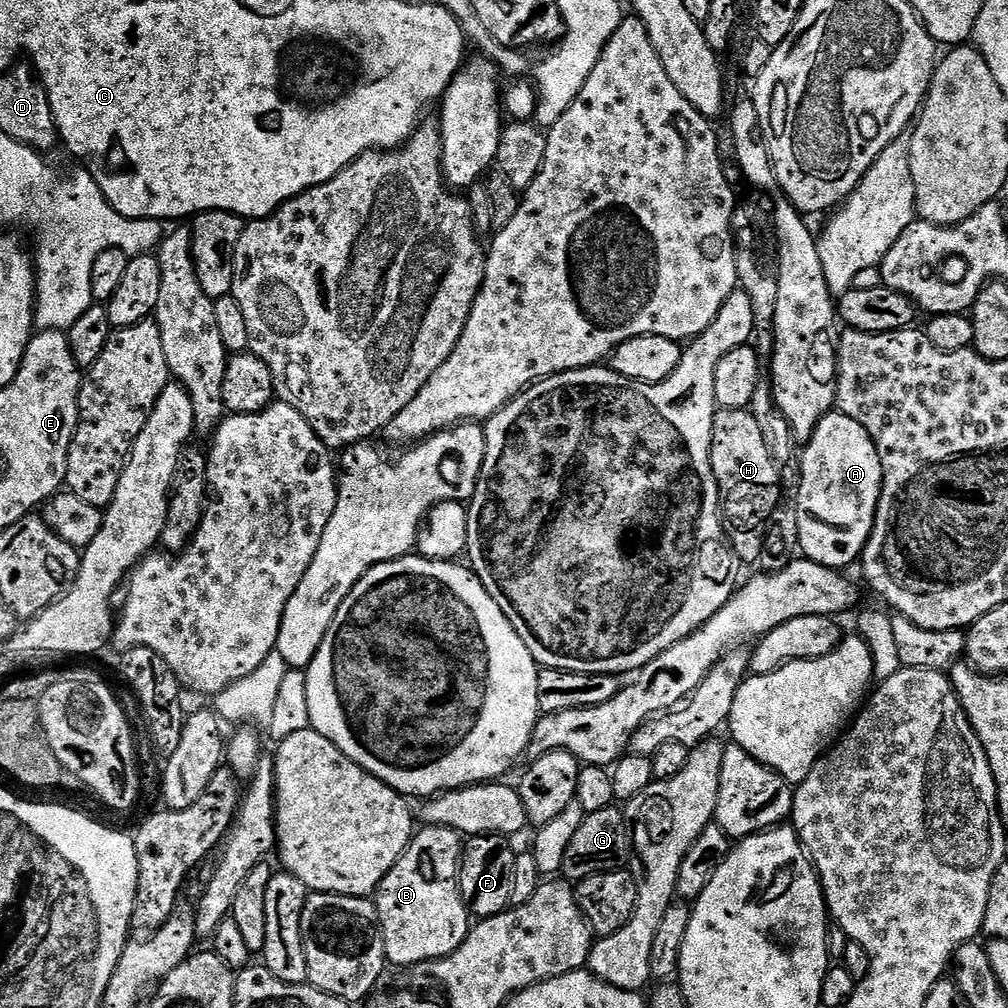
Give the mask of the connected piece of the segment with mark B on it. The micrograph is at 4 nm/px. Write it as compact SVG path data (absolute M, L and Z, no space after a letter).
M442 826L421 827L413 835L408 848L400 855L398 862L382 878L380 887L374 893L374 903L378 910L380 929L384 939L384 959L392 964L427 965L434 960L449 956L468 937L467 918L470 915L464 900L460 897L460 857L462 837L460 833Z

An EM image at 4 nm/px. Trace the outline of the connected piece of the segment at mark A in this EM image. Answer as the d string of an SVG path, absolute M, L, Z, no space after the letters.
M833 410L818 422L814 434L808 439L808 443L803 445L799 460L800 489L796 492L794 507L798 514L798 538L803 559L813 560L827 568L847 569L847 564L855 565L864 555L864 547L874 526L884 485L878 450L870 434L866 434L866 430L862 430L862 426L854 422L854 418L846 418L846 414Z

